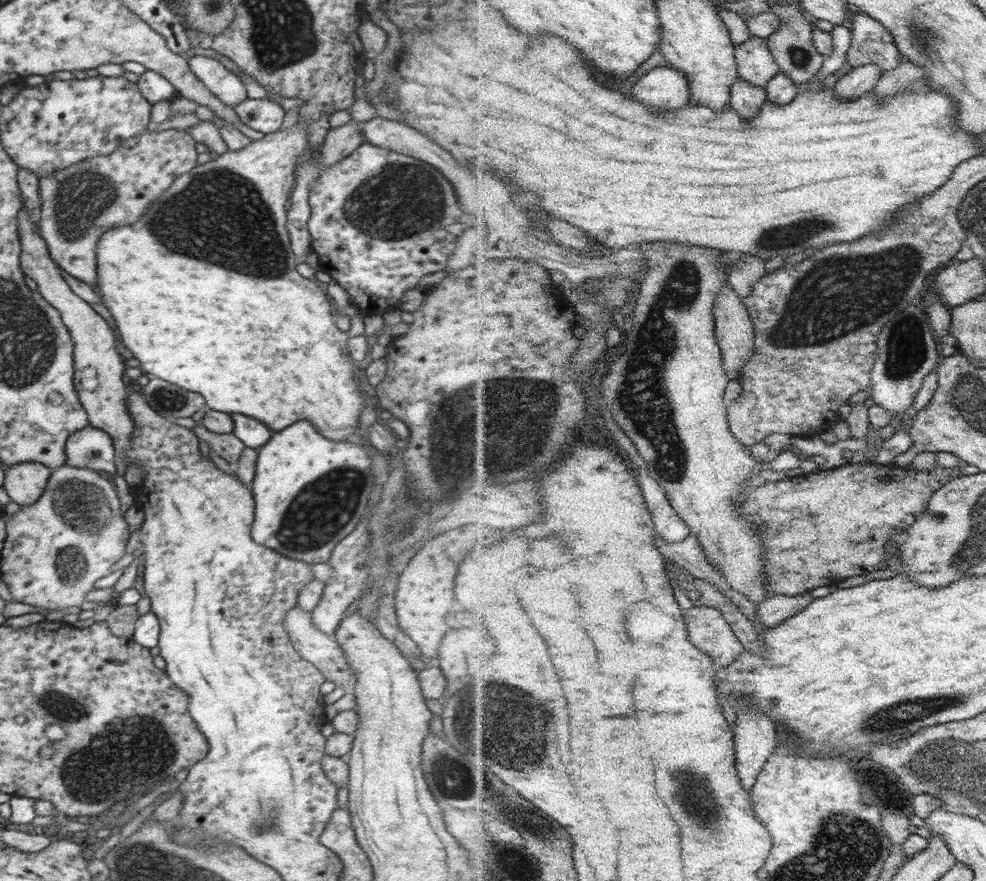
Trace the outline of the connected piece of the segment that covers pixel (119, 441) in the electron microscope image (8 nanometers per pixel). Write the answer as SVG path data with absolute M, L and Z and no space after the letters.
M20 200L22 210L18 213L18 234L20 234L21 269L24 275L36 281L37 292L52 307L58 310L63 323L69 330L73 340L73 381L77 393L87 412L90 426L99 428L110 435L114 444L114 461L116 462L116 475L125 475L127 462L125 452L132 448L131 434L134 430L133 418L127 409L127 390L122 381L122 374L127 369L122 362L122 356L116 352L116 336L106 320L97 314L82 298L72 292L64 276L54 260L51 259L46 241L40 236L37 217L32 217L24 200Z

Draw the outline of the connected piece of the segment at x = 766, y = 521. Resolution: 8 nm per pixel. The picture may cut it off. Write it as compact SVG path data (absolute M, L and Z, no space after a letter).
M850 461L847 464L834 469L818 469L786 480L758 482L752 492L748 494L749 498L743 503L743 509L741 511L745 513L745 516L749 517L749 520L752 520L754 524L757 524L757 527L761 528L761 532L763 532L763 538L765 538L765 544L767 544L765 552L765 560L767 560L765 583L767 588L769 588L770 596L775 593L800 596L801 594L811 592L814 588L830 586L830 581L828 580L834 580L834 578L836 578L836 580L845 580L846 578L850 578L850 576L866 576L869 572L884 568L887 560L894 555L888 553L888 542L892 540L898 544L898 548L901 550L902 538L906 536L909 528L917 522L919 516L922 516L924 512L928 511L930 497L952 479L957 479L965 474L964 472L960 472L960 467L962 465L964 465L963 462L959 464L959 467L944 468L937 464L928 470L918 470L917 467L914 466L902 467L896 462L882 465L872 461L866 463L854 463Z

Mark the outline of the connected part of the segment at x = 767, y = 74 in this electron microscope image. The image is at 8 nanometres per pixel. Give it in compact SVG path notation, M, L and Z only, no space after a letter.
M753 36L744 44L737 45L737 61L741 78L755 85L766 87L781 72L769 39Z

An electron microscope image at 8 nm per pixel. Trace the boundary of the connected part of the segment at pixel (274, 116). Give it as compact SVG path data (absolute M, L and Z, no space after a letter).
M248 98L237 104L234 110L241 122L264 134L276 132L282 126L286 114L280 103L268 98Z

